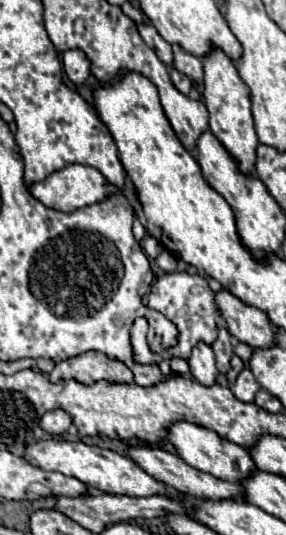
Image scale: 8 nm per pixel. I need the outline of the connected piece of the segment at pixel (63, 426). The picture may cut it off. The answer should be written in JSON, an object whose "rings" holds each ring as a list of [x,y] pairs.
{"rings":[[[51,409],[41,417],[41,427],[51,435],[63,435],[71,425],[71,415],[63,409]]]}

